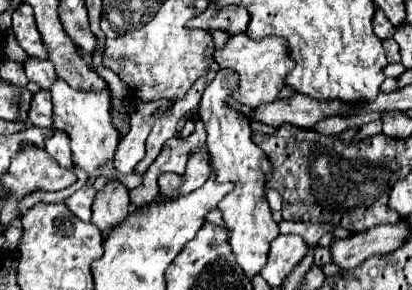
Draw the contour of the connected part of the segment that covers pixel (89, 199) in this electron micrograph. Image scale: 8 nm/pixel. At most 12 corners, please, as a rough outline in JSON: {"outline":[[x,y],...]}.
{"outline":[[93,186],[65,198],[65,206],[83,222],[91,220]]}

